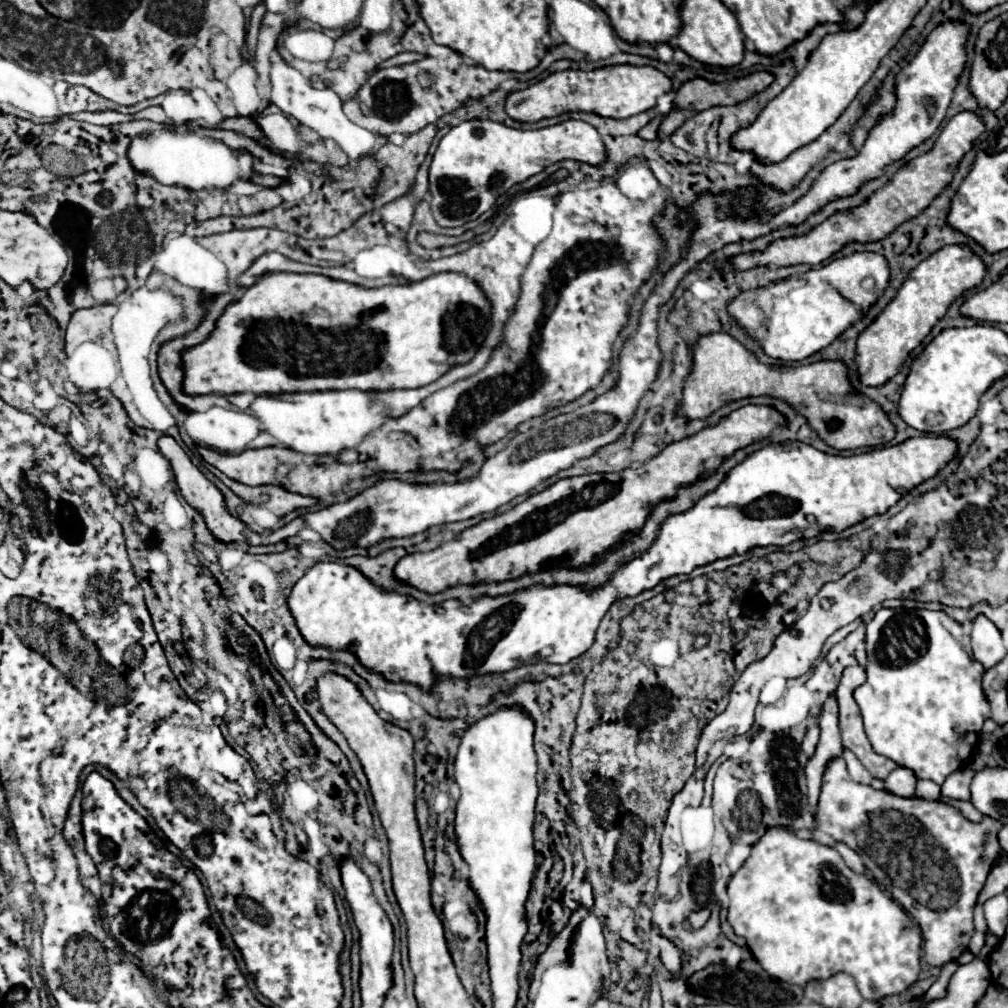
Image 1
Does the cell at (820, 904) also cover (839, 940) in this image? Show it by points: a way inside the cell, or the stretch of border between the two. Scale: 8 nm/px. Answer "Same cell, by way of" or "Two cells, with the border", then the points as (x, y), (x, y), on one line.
Same cell, by way of (840, 921)

